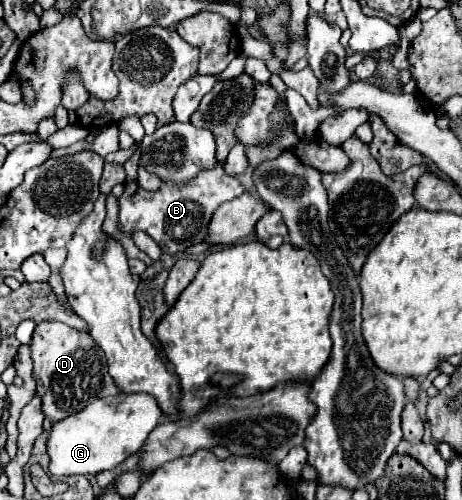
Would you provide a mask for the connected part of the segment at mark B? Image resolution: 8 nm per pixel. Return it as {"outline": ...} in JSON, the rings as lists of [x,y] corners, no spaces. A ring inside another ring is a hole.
{"outline":[[[139,151],[125,163],[127,183],[125,183],[125,193],[119,197],[119,227],[127,233],[137,229],[149,233],[153,241],[163,249],[163,253],[169,255],[183,253],[189,245],[201,243],[203,237],[207,235],[207,225],[213,211],[221,203],[231,201],[243,195],[245,191],[235,177],[229,177],[223,171],[223,165],[217,165],[211,171],[201,171],[195,177],[195,181],[189,185],[169,187],[163,183],[157,193],[149,193],[137,185],[137,161],[139,161]]]}

